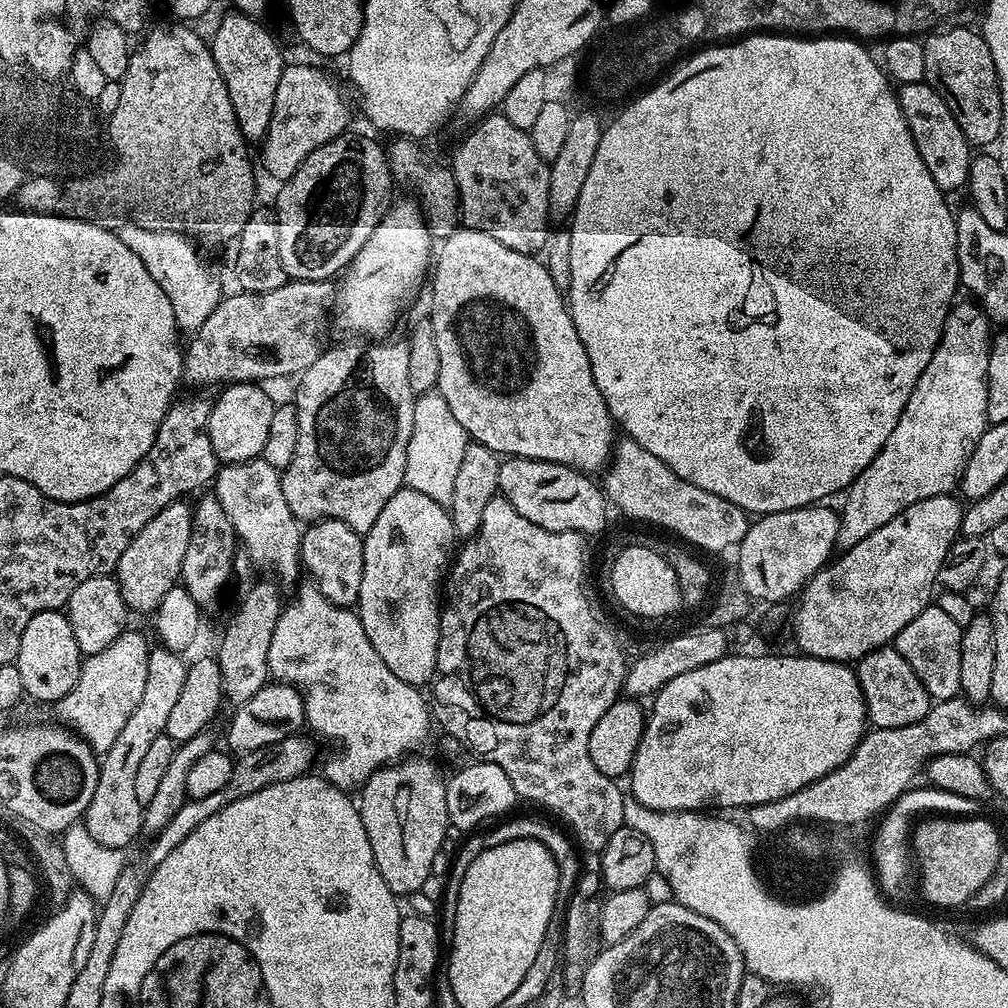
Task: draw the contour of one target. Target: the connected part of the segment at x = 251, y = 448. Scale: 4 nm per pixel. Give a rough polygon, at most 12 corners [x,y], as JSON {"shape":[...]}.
{"shape":[[256,382],[212,400],[221,465],[263,453],[276,404]]}

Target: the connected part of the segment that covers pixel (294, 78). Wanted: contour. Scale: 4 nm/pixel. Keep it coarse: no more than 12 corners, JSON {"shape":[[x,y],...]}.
{"shape":[[312,64],[278,78],[264,168],[289,180],[348,131],[339,86]]}

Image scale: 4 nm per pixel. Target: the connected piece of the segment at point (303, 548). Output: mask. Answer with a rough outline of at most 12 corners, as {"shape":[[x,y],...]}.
{"shape":[[341,520],[309,523],[300,563],[339,608],[359,605],[364,536]]}

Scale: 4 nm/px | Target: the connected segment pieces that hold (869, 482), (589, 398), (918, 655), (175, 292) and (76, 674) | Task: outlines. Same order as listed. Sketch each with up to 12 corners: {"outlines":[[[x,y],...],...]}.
{"outlines":[[[949,311],[837,549],[949,495],[989,425],[990,321]],[[459,227],[436,388],[504,458],[607,465],[614,421],[536,256]],[[930,606],[894,646],[933,701],[960,690],[958,622]],[[141,224],[122,242],[170,298],[177,329],[197,332],[220,280],[183,232]],[[34,614],[14,662],[29,697],[74,690],[82,657],[67,615]]]}

